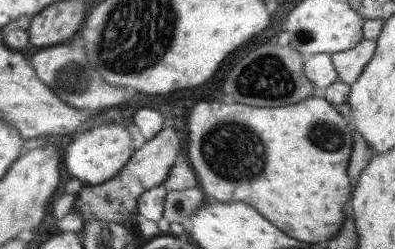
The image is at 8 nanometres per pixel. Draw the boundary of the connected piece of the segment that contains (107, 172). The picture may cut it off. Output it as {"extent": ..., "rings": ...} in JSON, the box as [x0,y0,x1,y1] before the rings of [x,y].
{"extent":[65,124,133,185],"rings":[[[116,124],[99,125],[87,131],[77,132],[69,138],[65,149],[65,169],[83,184],[97,185],[116,176],[129,162],[133,153],[133,138],[126,127]]]}

